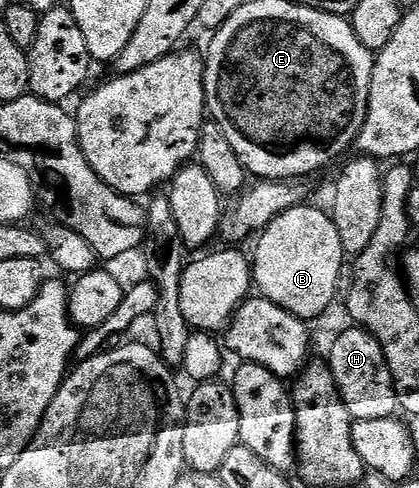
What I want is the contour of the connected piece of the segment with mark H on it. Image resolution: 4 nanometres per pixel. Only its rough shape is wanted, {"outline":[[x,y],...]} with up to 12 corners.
{"outline":[[337,335],[326,357],[353,422],[398,406],[378,339]]}

